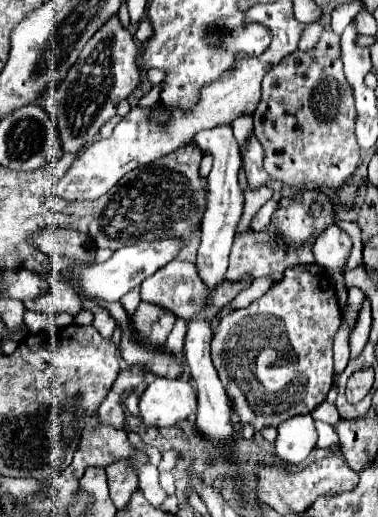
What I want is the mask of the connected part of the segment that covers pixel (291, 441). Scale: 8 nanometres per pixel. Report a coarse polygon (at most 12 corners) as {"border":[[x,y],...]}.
{"border":[[309,414],[283,422],[277,456],[301,464],[315,446]]}

